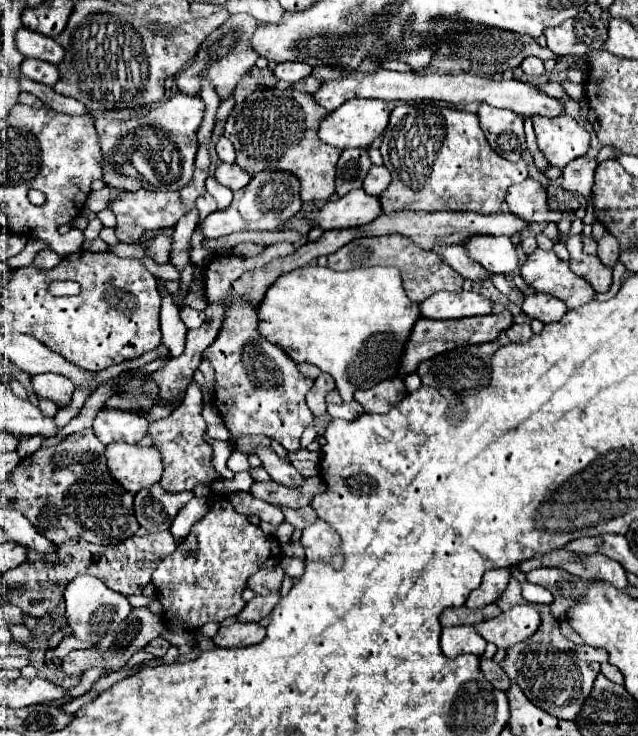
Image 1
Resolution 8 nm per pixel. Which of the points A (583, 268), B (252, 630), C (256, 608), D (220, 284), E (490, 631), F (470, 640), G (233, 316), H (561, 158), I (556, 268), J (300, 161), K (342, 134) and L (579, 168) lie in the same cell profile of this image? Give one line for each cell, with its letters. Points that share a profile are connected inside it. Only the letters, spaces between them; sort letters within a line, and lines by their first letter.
A
B
C
D G
E
F
H
I
J
K
L

